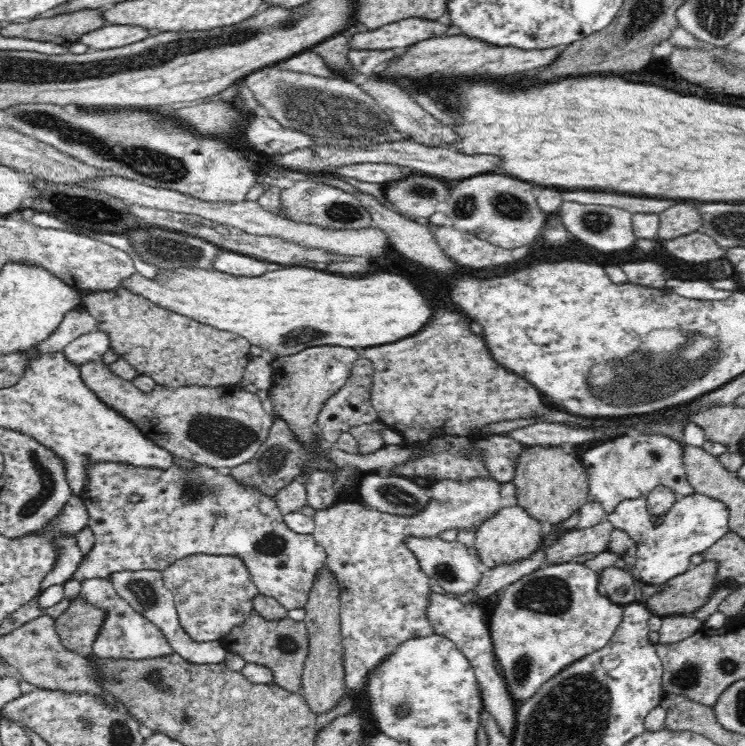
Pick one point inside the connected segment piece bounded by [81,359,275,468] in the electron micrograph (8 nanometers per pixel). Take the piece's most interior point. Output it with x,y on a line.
215,426

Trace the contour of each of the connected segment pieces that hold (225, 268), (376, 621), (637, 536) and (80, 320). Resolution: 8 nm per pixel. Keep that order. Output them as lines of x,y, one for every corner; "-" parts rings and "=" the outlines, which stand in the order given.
224,250
213,264
220,272
244,277
262,276
268,272
268,266
270,261
228,250
=
478,478
472,482
438,480
427,490
433,496
433,502
424,508
424,512
418,512
416,516
402,516
368,508
358,499
350,502
337,501
330,508
319,510
313,517
305,515
300,510
283,515
288,528
300,534
314,535
318,544
326,549
327,568
336,577
340,589
340,629
343,633
344,676
347,690
350,692
364,692
368,684
368,676
387,657
392,656
396,648
400,648
400,644
418,637
430,637
437,634
432,625
432,619
428,620
430,596
433,592
430,577
421,569
417,558
403,540
408,535
429,537
439,535
443,530
452,527
458,530
469,527
489,512
502,506
500,483
492,478
490,480
=
694,493
675,502
670,512
662,516
663,522
654,525
644,498
624,500
605,516
614,529
622,529
638,543
635,569
638,577
648,585
666,584
692,567
690,556
706,551
729,531
729,509
711,497
=
80,304
80,307
68,312
58,326
58,330
50,338
38,344
40,352
62,351
68,343
71,343
77,336
96,329
96,321
93,316

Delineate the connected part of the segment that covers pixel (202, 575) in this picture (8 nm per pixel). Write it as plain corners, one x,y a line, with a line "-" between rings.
198,553
175,560
161,573
166,588
171,590
174,595
180,623
192,640
220,641
233,628
244,624
248,616
254,611
254,598
258,596
259,590
250,578
248,567
239,556

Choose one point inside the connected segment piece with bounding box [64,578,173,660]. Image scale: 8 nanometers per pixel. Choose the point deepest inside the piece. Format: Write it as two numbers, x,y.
125,634

